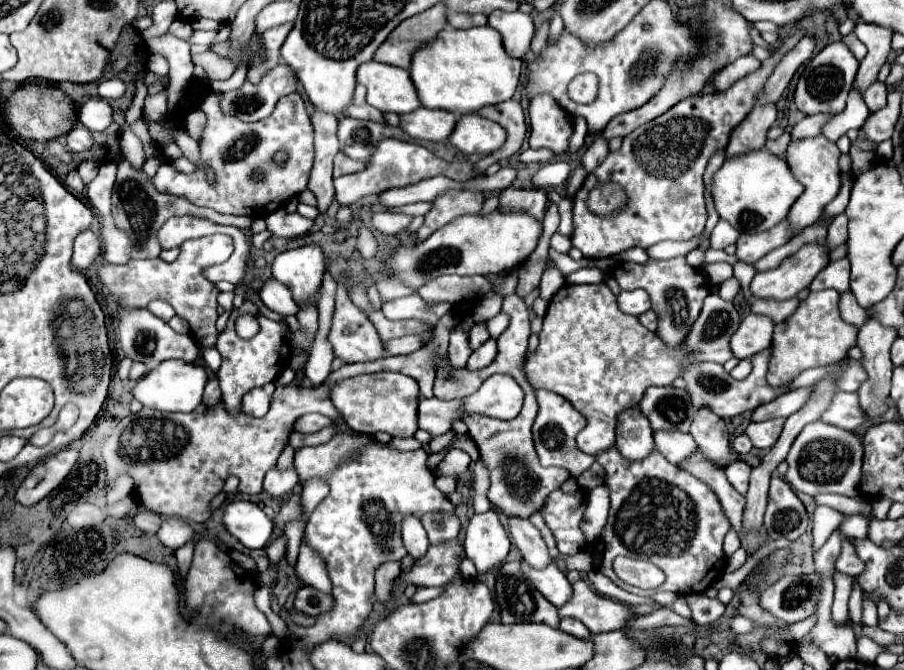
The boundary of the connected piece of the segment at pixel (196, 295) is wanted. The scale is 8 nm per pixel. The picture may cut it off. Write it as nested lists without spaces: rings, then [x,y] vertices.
[[[211,235],[211,237],[199,237],[185,241],[181,245],[181,253],[173,263],[165,263],[161,259],[131,259],[125,265],[109,265],[99,263],[95,265],[97,279],[109,289],[117,311],[123,309],[141,309],[147,307],[147,303],[153,297],[163,297],[175,313],[189,323],[191,335],[195,337],[195,343],[199,351],[207,347],[215,347],[217,341],[217,293],[219,289],[207,281],[201,275],[203,267],[223,263],[233,253],[233,241],[227,235]]]

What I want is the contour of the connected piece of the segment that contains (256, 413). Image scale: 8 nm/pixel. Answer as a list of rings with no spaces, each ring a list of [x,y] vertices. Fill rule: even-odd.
[[[263,385],[257,389],[251,389],[245,397],[243,397],[243,411],[251,417],[263,417],[269,411],[269,403],[271,403],[271,395],[275,391],[275,385]]]

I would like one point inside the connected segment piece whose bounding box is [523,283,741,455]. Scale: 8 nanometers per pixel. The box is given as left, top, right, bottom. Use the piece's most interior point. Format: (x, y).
(601, 361)

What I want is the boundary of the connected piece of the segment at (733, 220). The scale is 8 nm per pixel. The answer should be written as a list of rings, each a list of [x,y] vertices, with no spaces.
[[[765,149],[725,159],[723,167],[713,177],[715,209],[721,219],[729,221],[739,233],[759,233],[781,223],[793,201],[803,193],[803,185],[791,175],[785,159],[767,153]]]

